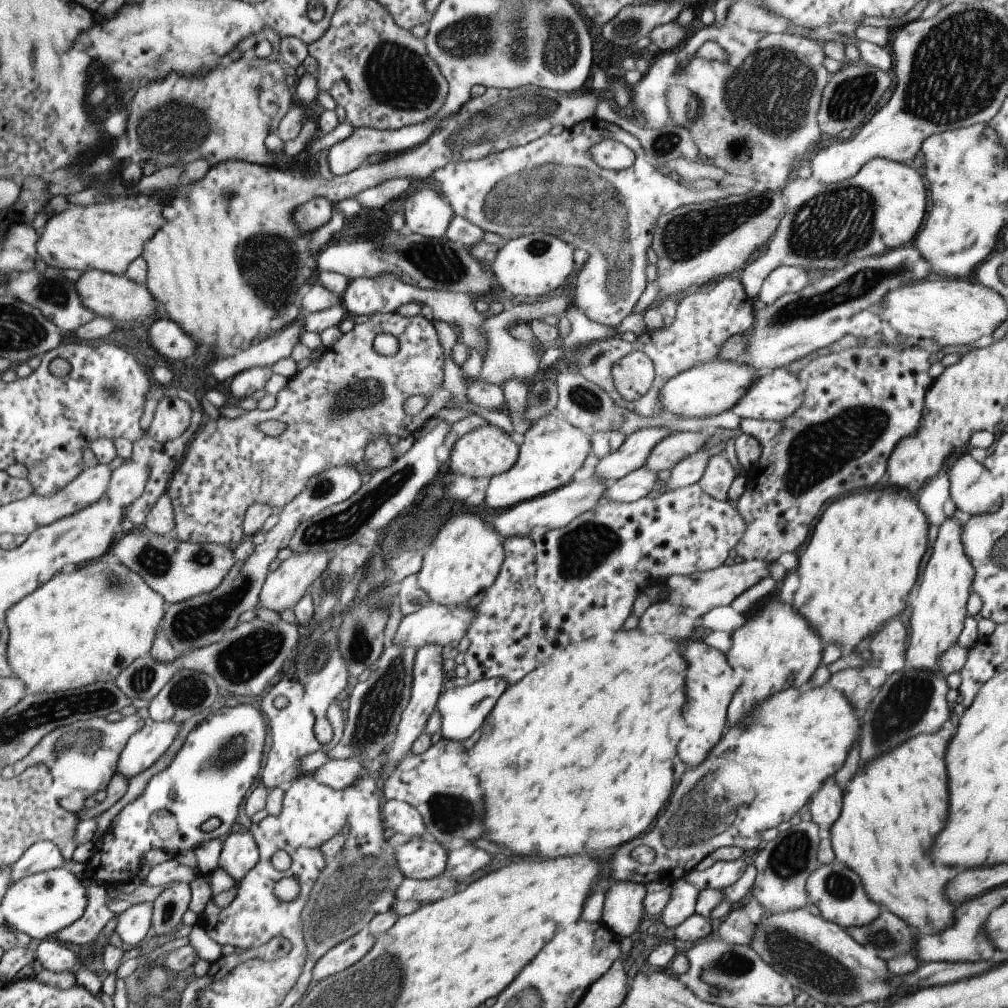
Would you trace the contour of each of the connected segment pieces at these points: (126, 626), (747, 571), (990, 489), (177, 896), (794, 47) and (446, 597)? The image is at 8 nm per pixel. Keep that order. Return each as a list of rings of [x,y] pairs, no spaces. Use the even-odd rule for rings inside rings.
[[[109,556],[90,561],[88,564],[79,566],[75,572],[64,574],[57,573],[49,582],[46,582],[41,588],[38,588],[33,594],[26,596],[21,602],[12,606],[6,612],[6,625],[9,631],[9,640],[7,643],[6,657],[10,669],[17,680],[20,680],[25,687],[27,695],[51,694],[59,691],[68,691],[69,689],[78,689],[85,685],[96,683],[97,681],[115,681],[115,679],[125,670],[136,658],[151,653],[151,647],[155,640],[158,628],[162,618],[165,616],[167,605],[165,601],[148,587],[143,579],[123,566],[115,559]]]
[[[754,558],[748,563],[735,563],[731,566],[723,564],[707,572],[697,571],[690,575],[674,575],[663,581],[663,584],[667,586],[667,597],[662,601],[682,608],[688,615],[704,617],[713,608],[730,605],[737,596],[763,578],[771,577],[769,572],[771,565],[772,562]]]
[[[969,452],[957,456],[949,468],[949,496],[958,509],[970,516],[1000,510],[1003,496],[996,478]]]
[[[174,882],[151,904],[153,916],[151,924],[159,936],[173,935],[182,926],[184,913],[189,910],[191,887],[188,883]]]
[[[711,21],[710,28],[702,28],[702,30],[694,32],[692,36],[685,38],[685,40],[673,50],[659,54],[656,62],[651,64],[649,72],[644,75],[634,87],[630,88],[630,90],[634,91],[633,106],[635,110],[640,111],[644,115],[647,125],[651,129],[659,130],[671,122],[670,112],[668,112],[668,106],[666,105],[668,92],[670,92],[674,86],[684,86],[687,90],[690,90],[690,93],[694,96],[694,98],[700,100],[700,104],[702,104],[702,108],[704,108],[704,114],[702,114],[702,116],[698,116],[698,120],[694,122],[694,128],[692,128],[691,135],[694,143],[699,149],[699,152],[701,153],[701,159],[706,163],[710,162],[711,164],[720,164],[723,169],[730,173],[748,175],[759,182],[760,188],[766,188],[766,186],[768,186],[768,188],[772,190],[778,190],[778,188],[784,188],[784,184],[786,184],[786,180],[788,180],[788,176],[790,176],[790,170],[792,170],[792,166],[794,166],[794,160],[802,158],[804,153],[808,150],[808,148],[810,148],[810,146],[812,146],[812,144],[822,143],[822,130],[820,130],[820,124],[816,114],[820,112],[823,90],[826,88],[830,79],[830,74],[826,71],[826,68],[824,68],[823,65],[824,58],[825,52],[821,42],[809,39],[808,37],[790,35],[788,33],[770,33],[764,38],[761,38],[760,41],[756,42],[756,44],[754,44],[754,48],[752,48],[752,46],[748,46],[748,44],[746,44],[746,46],[744,46],[744,44],[740,44],[740,46],[738,46],[738,44],[736,44],[736,42],[732,42],[732,38],[728,36],[728,30],[726,30],[726,34],[724,34],[722,27],[716,26]],[[692,40],[718,40],[718,42],[720,42],[720,46],[722,46],[722,48],[726,50],[726,54],[728,54],[728,62],[714,62],[714,60],[712,60],[712,62],[704,62],[704,60],[700,60],[700,58],[694,58],[694,56],[692,56]],[[680,62],[688,62],[688,66],[686,70],[679,73],[678,64]]]
[[[476,514],[452,516],[426,548],[418,585],[431,603],[444,607],[464,605],[473,597],[490,589],[504,563],[503,538]]]

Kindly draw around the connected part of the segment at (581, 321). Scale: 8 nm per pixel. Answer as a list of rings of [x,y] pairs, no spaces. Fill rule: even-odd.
[[[574,304],[567,308],[565,313],[570,322],[570,334],[562,342],[562,346],[566,349],[574,349],[580,345],[588,346],[590,343],[616,336],[614,327],[589,320]]]

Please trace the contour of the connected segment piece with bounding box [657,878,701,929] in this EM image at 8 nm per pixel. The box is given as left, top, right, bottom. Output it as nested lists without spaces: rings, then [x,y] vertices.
[[[684,878],[675,881],[670,886],[669,902],[657,919],[664,923],[666,927],[673,929],[696,913],[701,892]]]

